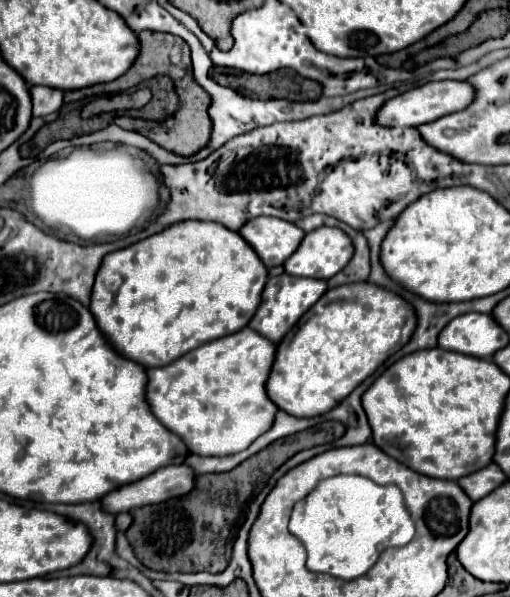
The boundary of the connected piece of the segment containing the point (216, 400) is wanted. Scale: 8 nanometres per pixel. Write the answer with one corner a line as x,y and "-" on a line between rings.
242,328
240,332
228,334
224,338
212,340
194,348
192,352
184,354
176,362
164,368
150,368
146,370
148,384
146,384
146,402
150,412
172,432
178,434
180,440
186,444
190,454
202,456
228,456
242,452
248,448
260,434
264,434
278,408
268,398
264,382
268,378
272,360
274,360
276,346
256,334
250,328

